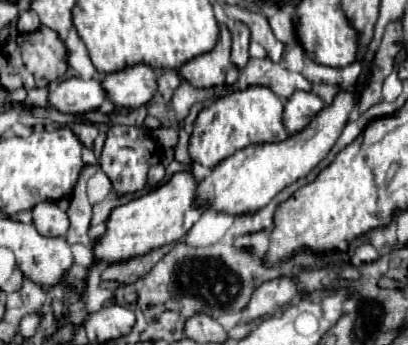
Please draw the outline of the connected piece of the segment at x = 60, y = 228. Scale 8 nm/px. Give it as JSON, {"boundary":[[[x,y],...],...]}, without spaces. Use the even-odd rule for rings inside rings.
{"boundary":[[[45,200],[33,208],[33,224],[45,236],[65,236],[69,228],[69,218],[57,206],[57,202]]]}

